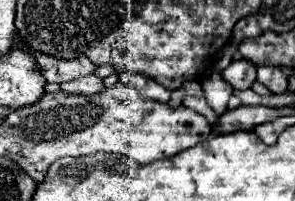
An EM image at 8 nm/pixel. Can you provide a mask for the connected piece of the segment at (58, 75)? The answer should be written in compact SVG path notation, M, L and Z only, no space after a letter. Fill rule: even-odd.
M34 52L36 58L36 68L44 74L44 78L48 82L68 82L80 76L88 76L94 72L94 64L88 58L74 58L74 60L60 60L54 58L50 54L42 54L42 52Z

